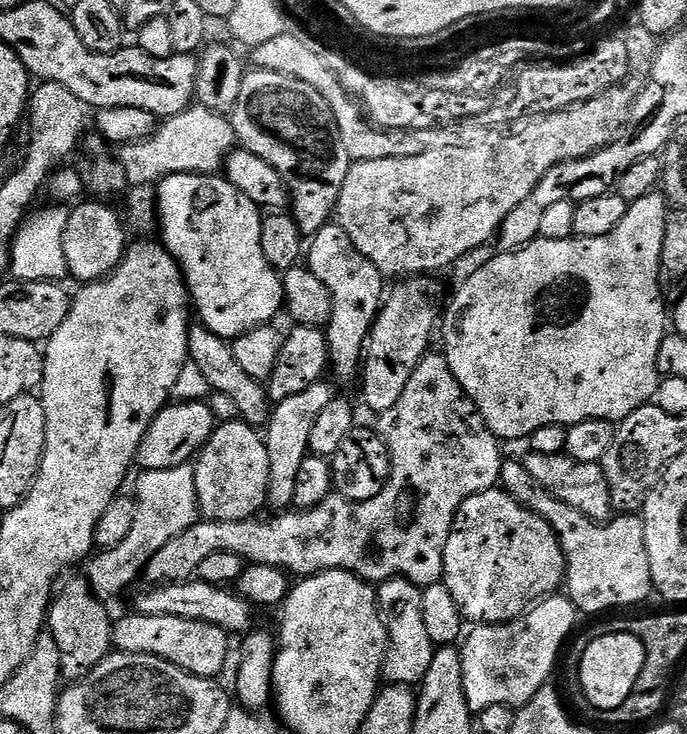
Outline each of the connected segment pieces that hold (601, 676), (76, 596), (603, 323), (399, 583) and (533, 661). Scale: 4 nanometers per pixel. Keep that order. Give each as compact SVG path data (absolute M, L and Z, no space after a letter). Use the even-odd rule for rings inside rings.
M605 632L605 636L590 641L580 656L580 688L600 714L622 706L632 696L646 662L646 650L637 636L629 632Z
M83 575L70 576L55 589L46 617L47 627L58 646L60 675L68 682L81 680L90 669L98 666L98 662L102 662L108 653L113 651L112 625L114 623L113 617L108 617L108 612L104 609L107 608L105 601L100 600L92 592L87 579Z
M659 191L646 194L646 198L638 198L638 202L628 205L628 213L610 234L602 234L602 238L569 238L567 240L546 240L537 238L517 252L500 252L493 260L488 260L477 272L472 272L464 280L464 285L452 296L448 304L448 313L442 316L442 332L444 328L444 349L442 355L448 361L454 378L462 386L464 393L471 398L474 406L480 411L480 417L496 436L497 440L527 441L534 430L542 430L542 426L562 424L571 426L587 420L610 420L619 422L643 404L649 403L656 395L656 387L662 379L656 369L658 362L658 346L666 334L664 328L664 300L660 297L662 277L660 259L662 258L662 242L666 234L666 222L670 204Z
M404 576L383 580L376 588L376 604L386 617L388 625L388 649L384 655L382 676L389 685L419 685L426 678L426 670L430 670L430 658L434 658L436 648L426 630L426 622L422 619L421 602L420 585L410 582Z
M553 594L532 605L523 616L508 624L482 624L463 637L462 686L473 714L486 706L529 704L538 690L549 683L548 675L560 656L564 639L572 632L578 613L564 594ZM468 636L468 637L467 637Z

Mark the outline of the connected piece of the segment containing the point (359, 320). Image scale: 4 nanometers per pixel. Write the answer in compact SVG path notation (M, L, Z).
M329 222L322 225L317 232L311 233L310 240L312 245L306 248L306 266L318 274L326 290L330 290L332 299L332 317L326 329L330 372L344 384L352 379L353 383L362 368L368 333L372 331L372 323L386 299L386 278L378 266L374 266L374 262L370 262L354 242L350 242L350 234L346 234L339 224Z

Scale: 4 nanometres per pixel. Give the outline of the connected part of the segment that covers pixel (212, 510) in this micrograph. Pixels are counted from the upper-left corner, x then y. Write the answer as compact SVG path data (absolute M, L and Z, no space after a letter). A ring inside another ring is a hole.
M224 422L213 431L194 460L199 515L206 520L251 520L268 497L269 459L264 437L251 424Z

